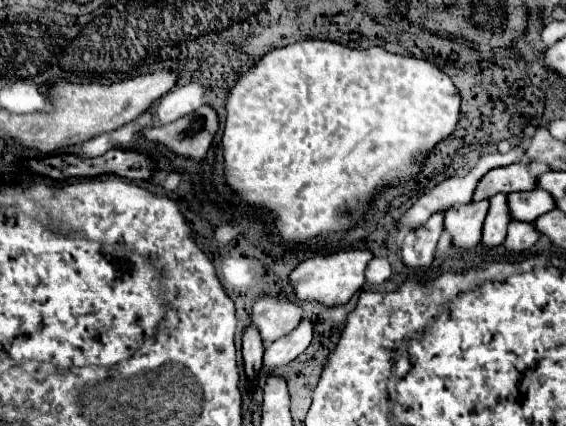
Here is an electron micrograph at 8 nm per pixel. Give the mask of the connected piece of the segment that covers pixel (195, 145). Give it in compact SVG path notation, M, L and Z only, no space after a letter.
M201 106L167 126L143 130L143 136L151 142L165 144L175 154L201 160L207 154L217 130L219 130L219 116L215 108Z

